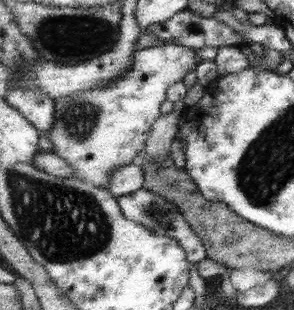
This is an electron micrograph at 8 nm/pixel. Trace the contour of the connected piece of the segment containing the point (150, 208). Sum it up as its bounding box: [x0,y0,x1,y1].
[118,188,208,264]

